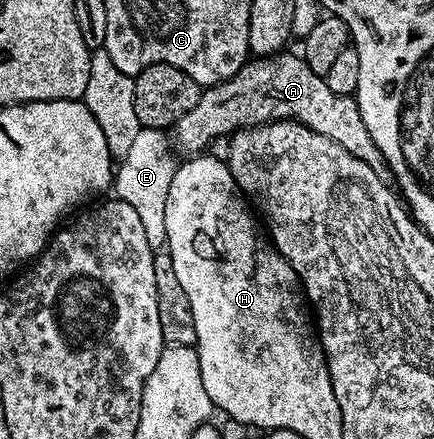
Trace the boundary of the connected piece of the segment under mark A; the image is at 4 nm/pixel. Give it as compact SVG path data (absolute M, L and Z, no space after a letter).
M289 51L250 59L240 71L231 75L231 79L208 86L199 103L195 103L195 107L191 107L191 111L172 126L171 137L176 148L178 145L183 152L189 153L185 155L197 155L208 150L209 144L220 136L229 137L238 129L267 125L271 121L297 121L331 139L331 143L339 143L339 147L343 147L343 151L351 151L355 159L363 159L379 179L390 180L389 165L379 147L375 147L375 139L371 139L371 131L367 131L363 115L359 115L356 96L335 95L335 91L327 87L324 77L315 75L315 71L307 67L304 56L297 54L296 57Z

